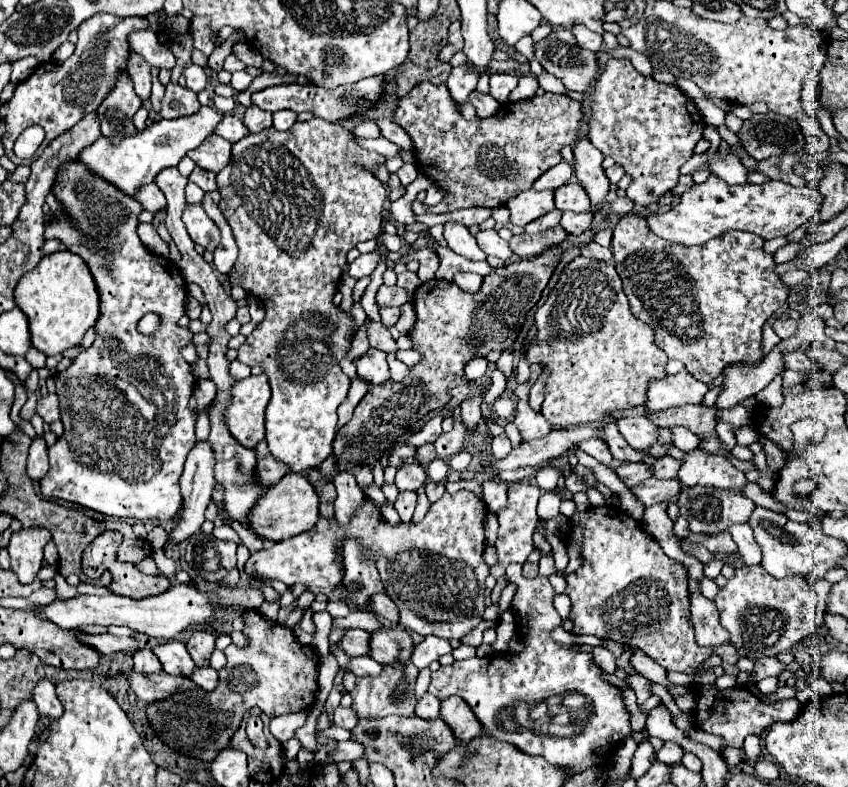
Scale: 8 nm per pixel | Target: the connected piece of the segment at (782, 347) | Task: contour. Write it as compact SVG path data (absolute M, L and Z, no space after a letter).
M792 336L788 340L780 340L774 350L764 356L764 360L758 366L744 366L744 364L732 364L724 370L724 382L722 390L716 400L718 410L728 410L732 406L738 406L746 398L756 396L760 390L764 390L778 374L786 370L786 364L782 360L784 352L798 350L800 338Z

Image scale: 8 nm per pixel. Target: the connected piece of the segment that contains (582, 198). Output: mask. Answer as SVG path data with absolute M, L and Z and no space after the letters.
M566 184L560 186L554 192L556 208L558 210L572 210L572 212L588 212L590 210L590 198L586 190L580 184Z

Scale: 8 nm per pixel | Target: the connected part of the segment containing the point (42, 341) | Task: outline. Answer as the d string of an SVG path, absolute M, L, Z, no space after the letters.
M68 250L44 256L40 260L40 264L30 274L24 274L20 278L14 298L16 298L18 308L28 316L32 346L36 346L46 356L62 354L66 348L80 344L86 330L92 328L100 316L100 296L98 296L98 288L96 288L96 282L92 278L92 272L90 272L88 264L78 254L72 254Z

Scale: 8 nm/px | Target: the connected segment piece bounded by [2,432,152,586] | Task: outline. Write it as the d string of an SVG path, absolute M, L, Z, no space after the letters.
M12 432L8 438L4 438L4 444L2 444L2 466L4 466L6 474L8 474L8 488L6 488L6 498L2 498L2 514L16 516L22 522L24 528L44 526L44 528L48 528L52 532L52 540L56 542L58 554L60 554L58 572L64 578L68 578L70 574L78 574L78 578L82 582L92 582L94 586L110 586L112 574L102 574L102 578L98 578L98 580L88 580L88 576L82 574L82 566L80 566L80 558L82 558L84 548L94 540L94 536L102 534L104 530L118 530L118 532L124 534L124 542L118 548L118 558L120 560L142 562L142 560L152 556L150 542L142 540L142 538L136 538L130 524L126 524L126 522L110 522L110 520L108 522L100 522L100 520L94 520L94 518L86 516L84 512L80 512L76 508L66 508L62 504L56 504L56 502L46 500L40 494L36 494L34 484L32 484L32 480L30 480L30 476L26 472L26 456L28 456L30 442L32 442L30 436L16 434L16 432Z

